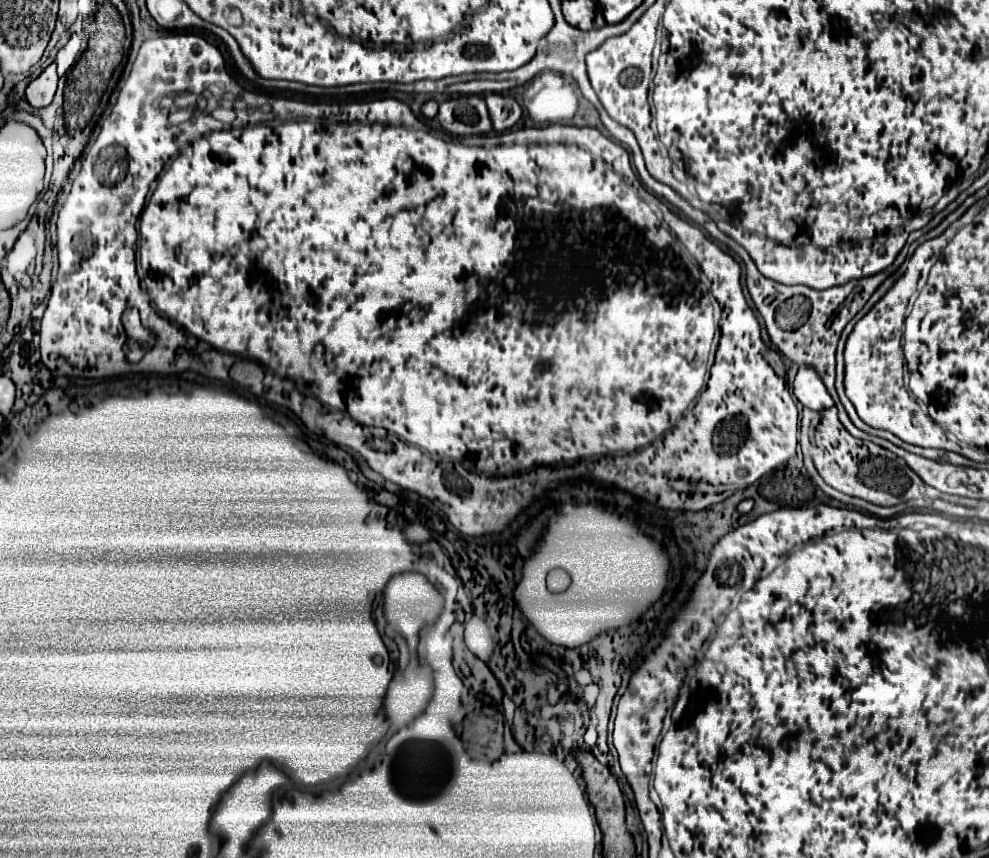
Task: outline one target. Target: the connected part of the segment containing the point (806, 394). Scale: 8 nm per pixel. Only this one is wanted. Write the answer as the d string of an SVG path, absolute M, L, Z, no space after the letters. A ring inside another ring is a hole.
M802 366L796 374L794 396L810 410L828 410L828 406L834 406L834 400L830 398L824 382L808 366Z

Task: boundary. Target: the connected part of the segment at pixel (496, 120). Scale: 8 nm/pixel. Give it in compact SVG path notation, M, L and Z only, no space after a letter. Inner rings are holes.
M488 94L486 104L488 104L493 130L497 133L510 130L522 116L522 108L518 106L518 102L512 96Z

